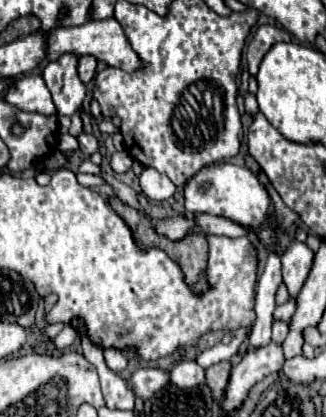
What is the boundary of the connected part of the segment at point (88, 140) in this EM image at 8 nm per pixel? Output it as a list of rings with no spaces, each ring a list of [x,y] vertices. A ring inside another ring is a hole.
[[[80,133],[78,135],[78,141],[80,141],[80,151],[86,155],[86,157],[90,157],[92,153],[96,153],[98,149],[100,149],[100,145],[98,145],[98,139],[96,139],[96,135],[88,135],[88,133]]]

